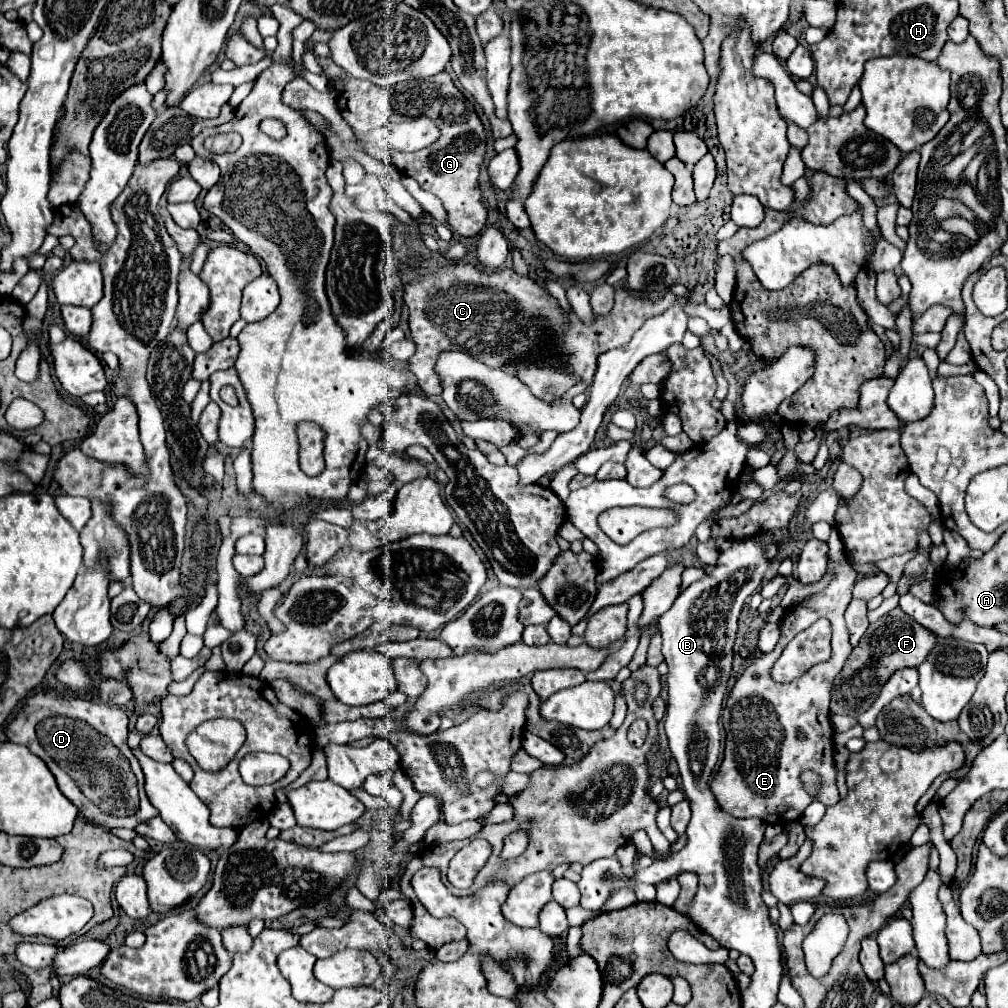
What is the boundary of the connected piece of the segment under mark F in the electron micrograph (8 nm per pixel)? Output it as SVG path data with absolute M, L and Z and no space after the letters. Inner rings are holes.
M900 607L892 609L892 615L884 615L882 619L868 627L858 647L854 647L844 669L836 677L830 709L838 715L850 717L862 715L874 703L874 697L878 697L882 685L890 679L890 673L904 667L918 667L928 657L930 649L934 649L934 645L936 645L934 633L916 623Z

